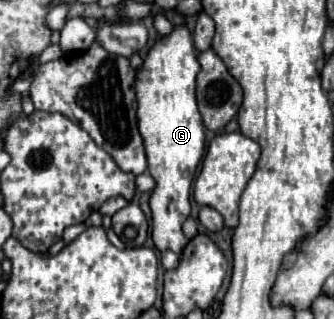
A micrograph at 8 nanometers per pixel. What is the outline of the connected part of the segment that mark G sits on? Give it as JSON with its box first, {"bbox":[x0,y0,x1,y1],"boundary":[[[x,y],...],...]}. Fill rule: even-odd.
{"bbox":[135,25,205,253],"boundary":[[[175,25],[173,31],[165,37],[159,37],[155,45],[147,51],[143,65],[139,71],[135,71],[135,91],[137,91],[137,117],[139,117],[139,133],[145,141],[145,151],[147,151],[147,165],[149,173],[153,175],[157,189],[151,195],[151,213],[153,213],[153,243],[159,251],[175,251],[181,253],[183,247],[187,245],[187,237],[181,231],[183,221],[190,216],[191,212],[191,188],[195,171],[203,159],[205,153],[205,129],[201,115],[197,111],[197,101],[195,101],[195,77],[201,71],[201,65],[195,55],[195,45],[193,45],[193,35],[185,25]]]}

